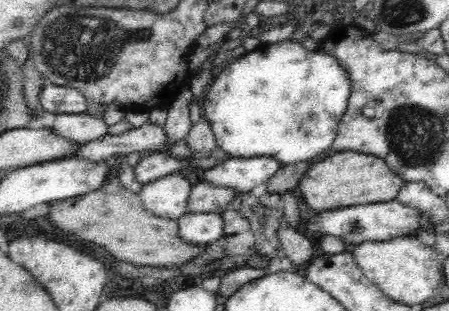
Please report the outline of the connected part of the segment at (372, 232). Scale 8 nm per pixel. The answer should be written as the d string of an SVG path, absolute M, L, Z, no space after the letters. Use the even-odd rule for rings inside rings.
M397 200L390 202L377 202L369 206L349 206L349 208L337 208L337 210L325 210L316 213L316 216L307 220L303 232L312 236L312 240L320 235L341 236L347 242L355 242L356 245L365 241L383 242L397 236L415 234L420 232L422 213L415 208L410 208Z

